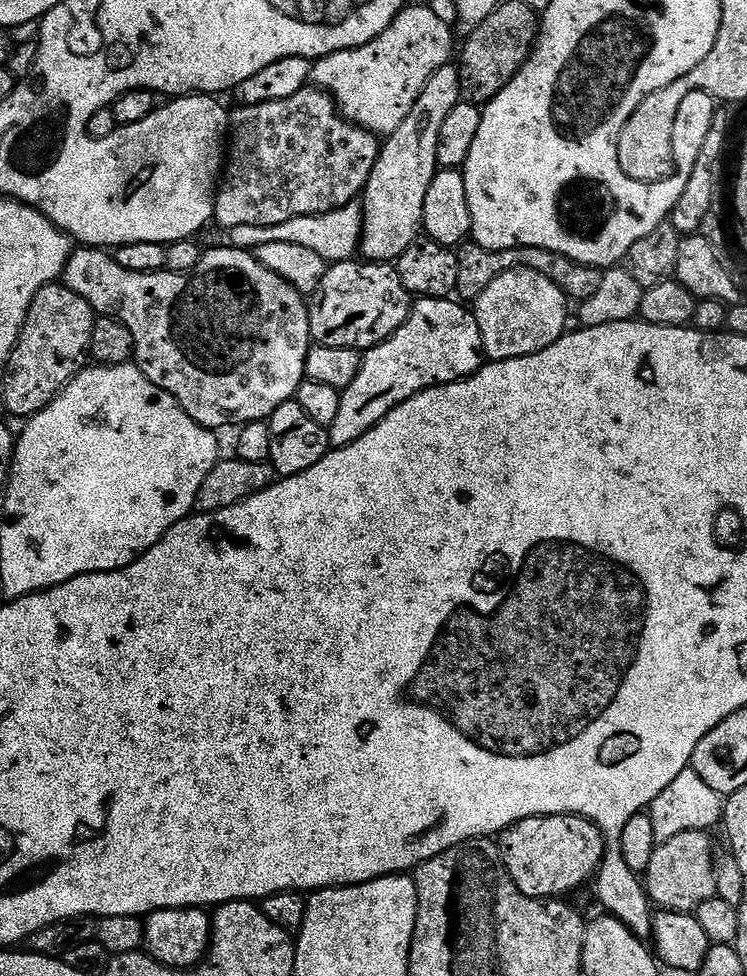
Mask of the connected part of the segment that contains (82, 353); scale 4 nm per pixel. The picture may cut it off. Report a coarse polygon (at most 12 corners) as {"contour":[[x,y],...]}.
{"contour":[[62,282],[30,302],[10,415],[38,414],[90,360],[98,317]]}

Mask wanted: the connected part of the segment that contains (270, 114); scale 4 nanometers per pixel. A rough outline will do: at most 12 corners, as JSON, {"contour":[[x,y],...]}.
{"contour":[[327,92],[237,107],[215,223],[353,203],[381,141]]}

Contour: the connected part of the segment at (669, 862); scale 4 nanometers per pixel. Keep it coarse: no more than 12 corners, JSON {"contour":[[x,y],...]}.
{"contour":[[708,832],[657,844],[642,873],[657,909],[695,913],[716,896]]}

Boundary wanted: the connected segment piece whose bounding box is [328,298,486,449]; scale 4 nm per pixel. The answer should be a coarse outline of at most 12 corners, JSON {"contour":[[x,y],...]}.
{"contour":[[420,298],[363,353],[333,449],[486,363],[475,311]]}

